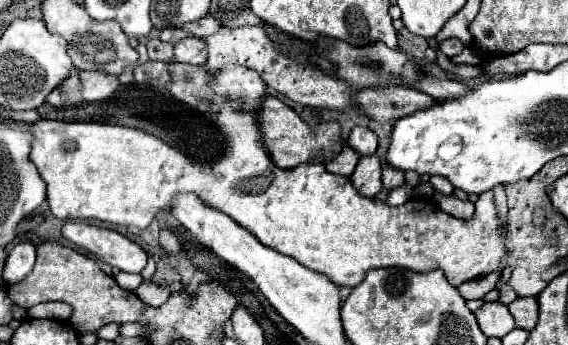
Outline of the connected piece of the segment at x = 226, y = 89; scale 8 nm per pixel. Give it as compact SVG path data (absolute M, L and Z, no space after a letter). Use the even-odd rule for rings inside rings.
M230 65L230 67L224 67L220 71L216 71L210 79L210 89L216 93L216 95L226 95L228 101L224 105L212 105L208 101L202 101L202 105L212 113L214 117L214 123L220 127L220 131L224 133L226 137L226 149L224 149L224 155L210 161L210 163L204 163L200 159L194 159L194 157L188 157L184 155L182 151L178 149L172 149L166 141L150 135L150 133L144 133L142 129L132 129L132 127L122 127L122 125L108 125L108 123L64 123L64 121L50 121L50 119L40 119L38 123L34 125L28 125L28 131L34 133L34 143L32 143L32 153L30 153L30 161L36 165L40 177L44 179L46 187L48 187L48 205L52 209L52 213L58 217L58 219L98 219L98 221L108 221L108 223L114 223L114 225L126 225L126 227L138 227L138 229L146 229L152 219L160 213L160 211L170 211L172 209L172 201L176 195L180 193L194 193L202 199L202 203L214 207L216 211L222 211L226 213L228 217L232 217L240 227L248 229L250 233L254 233L254 237L264 243L266 247L282 253L282 255L288 255L292 259L296 259L298 263L302 263L304 267L316 271L316 273L322 273L326 275L334 285L338 287L356 287L362 279L364 279L364 273L368 269L378 269L378 267L408 267L412 271L432 271L432 269L442 269L448 283L458 287L462 285L464 281L470 281L470 279L478 279L478 277L484 277L492 271L496 271L500 267L500 259L504 255L504 243L502 243L502 237L500 237L500 227L498 227L498 215L496 215L496 207L494 207L494 199L492 199L492 191L486 191L478 197L476 201L476 213L472 219L468 221L462 221L462 219L456 219L444 211L440 211L434 203L430 201L424 201L424 199L410 199L406 201L404 205L400 207L390 207L386 203L380 203L380 201L374 201L374 199L366 199L362 197L350 183L348 177L342 177L342 175L334 175L334 173L328 173L324 169L322 163L306 163L306 165L300 165L296 169L280 169L272 163L270 159L270 153L264 149L264 143L262 143L262 133L260 133L260 123L258 123L258 109L262 105L262 99L268 95L268 87L266 83L262 81L262 77L256 73L256 71L250 71L248 67L238 67L238 65Z

